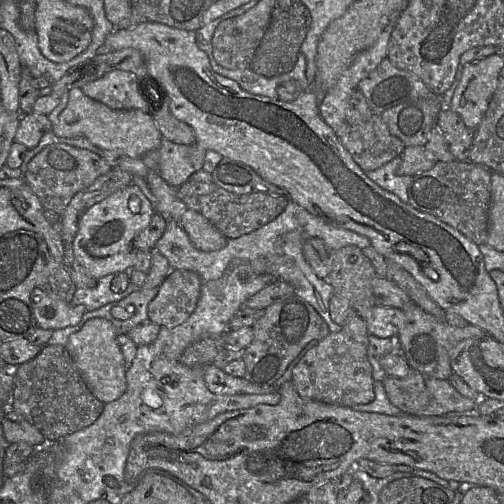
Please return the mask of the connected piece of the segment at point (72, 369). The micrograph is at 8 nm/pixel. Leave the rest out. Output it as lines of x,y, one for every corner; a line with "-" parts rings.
47,344
32,360
13,368
9,408
36,427
47,441
56,441
91,425
102,413
104,403
87,388
66,346

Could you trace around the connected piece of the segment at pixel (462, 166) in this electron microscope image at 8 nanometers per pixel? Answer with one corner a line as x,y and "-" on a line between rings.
436,162
430,170
412,176
408,203
455,228
476,245
483,245
488,234
491,174
485,167
470,162

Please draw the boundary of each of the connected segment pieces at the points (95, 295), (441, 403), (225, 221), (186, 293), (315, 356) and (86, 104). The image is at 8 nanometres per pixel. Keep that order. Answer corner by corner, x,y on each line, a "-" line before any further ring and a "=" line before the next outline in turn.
108,274
98,279
93,288
77,288
70,304
73,306
82,305
85,307
86,311
92,311
101,308
108,303
120,301
137,289
134,284
129,282
128,287
124,292
112,292
110,284
115,275
116,274
=
411,367
407,376
403,378
387,376
382,383
389,401
407,415
431,417
446,415
454,411
477,409
477,403
462,396
449,380
433,378
=
219,187
210,194
184,197
181,200
188,209
208,219
227,239
239,238
260,229
276,219
290,202
287,195
273,196
265,193
238,195
=
171,270
148,304
148,321
168,329
182,324
196,308
202,284
195,272
=
351,310
339,332
330,332
294,366
290,382
297,393
304,399
346,407
372,402
375,394
368,360
368,337
365,320
=
81,88
69,90
67,105
51,131
58,137
86,139
100,149
122,153
130,158
141,158
157,149
163,138
151,114
141,110
111,109
87,97

